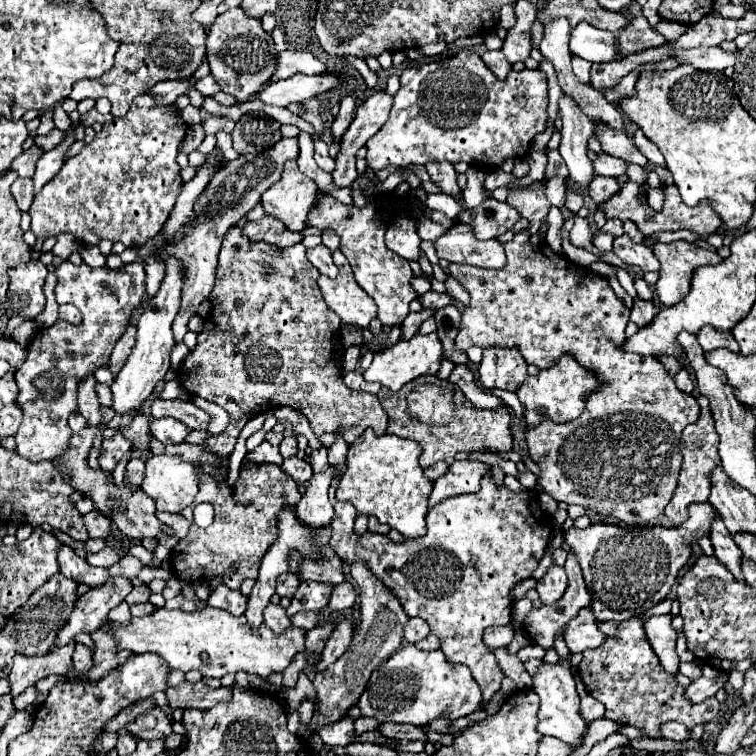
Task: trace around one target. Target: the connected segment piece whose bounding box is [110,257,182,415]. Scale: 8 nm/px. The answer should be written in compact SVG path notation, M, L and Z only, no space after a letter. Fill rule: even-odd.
M174 257L166 259L166 277L160 285L160 291L148 301L146 309L142 311L138 319L138 335L136 335L136 345L126 359L122 371L116 375L114 383L110 385L112 391L112 405L116 415L128 415L128 413L138 413L142 401L154 391L158 381L166 375L170 369L170 351L174 345L174 335L172 335L172 321L180 309L180 291L182 291L182 263L174 261Z

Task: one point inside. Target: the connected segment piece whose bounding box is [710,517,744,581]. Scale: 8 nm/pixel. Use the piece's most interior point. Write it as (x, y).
(726, 551)

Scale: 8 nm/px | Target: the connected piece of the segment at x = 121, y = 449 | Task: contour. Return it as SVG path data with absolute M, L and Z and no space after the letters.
M116 433L116 435L110 437L110 439L104 439L102 451L100 451L100 457L98 457L100 469L102 469L102 471L114 471L116 463L120 461L120 457L122 457L130 447L132 447L132 445L130 445L120 433Z

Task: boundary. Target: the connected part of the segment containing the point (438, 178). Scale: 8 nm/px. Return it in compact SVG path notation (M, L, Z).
M434 161L434 163L426 165L426 169L428 169L430 179L432 179L438 187L442 187L442 191L444 191L446 195L460 193L458 183L456 183L456 171L454 171L454 165L452 165L452 163L446 163L446 161L444 161L444 163L438 163L438 161Z

